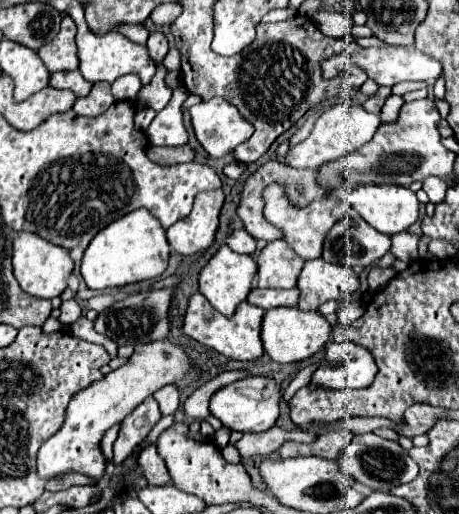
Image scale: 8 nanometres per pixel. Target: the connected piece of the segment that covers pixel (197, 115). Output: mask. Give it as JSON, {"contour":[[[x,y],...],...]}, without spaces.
{"contour":[[[222,97],[190,107],[190,117],[196,139],[214,159],[232,153],[236,145],[244,143],[254,133],[252,123],[248,123],[238,109]]]}

